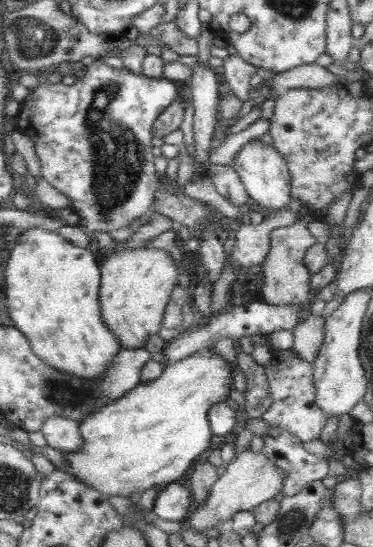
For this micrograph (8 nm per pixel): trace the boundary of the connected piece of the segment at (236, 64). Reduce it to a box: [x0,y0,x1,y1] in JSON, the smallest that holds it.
[219,55,256,98]

